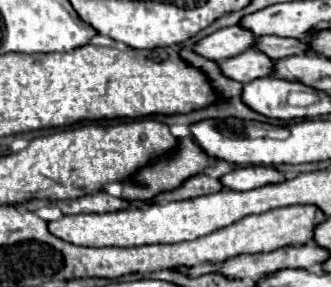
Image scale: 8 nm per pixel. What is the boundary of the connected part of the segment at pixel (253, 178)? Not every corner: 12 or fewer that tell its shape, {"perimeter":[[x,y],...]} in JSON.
{"perimeter":[[241,166],[221,182],[231,190],[281,184],[273,166]]}

